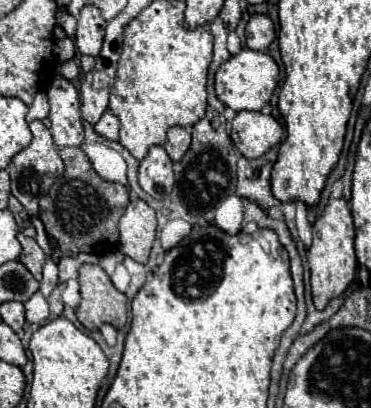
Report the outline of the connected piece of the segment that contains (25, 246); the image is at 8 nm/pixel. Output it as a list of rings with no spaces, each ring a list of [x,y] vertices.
[[[18,234],[18,242],[22,244],[22,254],[18,260],[32,272],[36,280],[42,280],[42,266],[46,262],[46,254],[42,252],[42,248],[34,238],[26,238],[24,234]]]

